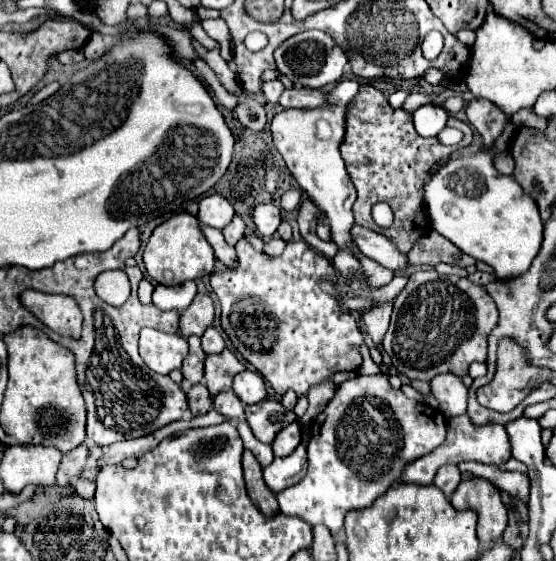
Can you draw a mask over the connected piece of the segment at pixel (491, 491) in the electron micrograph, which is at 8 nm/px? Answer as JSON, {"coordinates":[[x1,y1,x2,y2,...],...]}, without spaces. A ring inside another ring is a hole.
{"coordinates":[[485,478,461,480,451,496,451,504,457,510,477,512,477,538,479,542,495,542,507,528,507,508,501,502,499,488]]}

